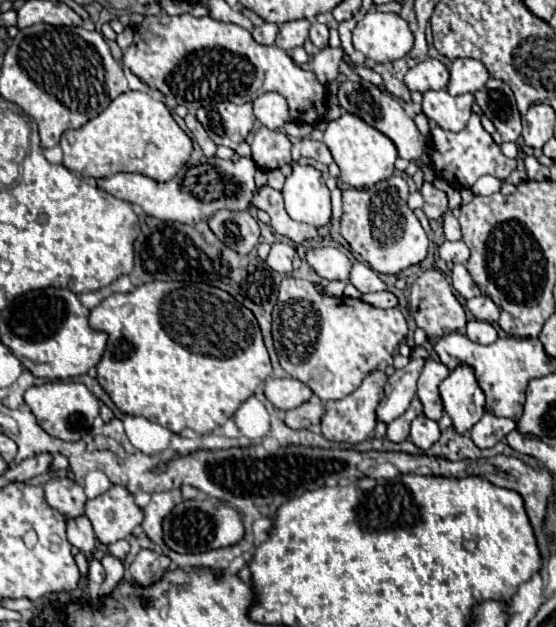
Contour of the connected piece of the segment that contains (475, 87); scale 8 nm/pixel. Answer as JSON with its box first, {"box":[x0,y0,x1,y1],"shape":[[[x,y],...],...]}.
{"box":[447,59,489,95],"shape":[[[455,59],[451,65],[451,79],[447,91],[451,95],[475,93],[479,91],[489,79],[487,67],[477,59]]]}

